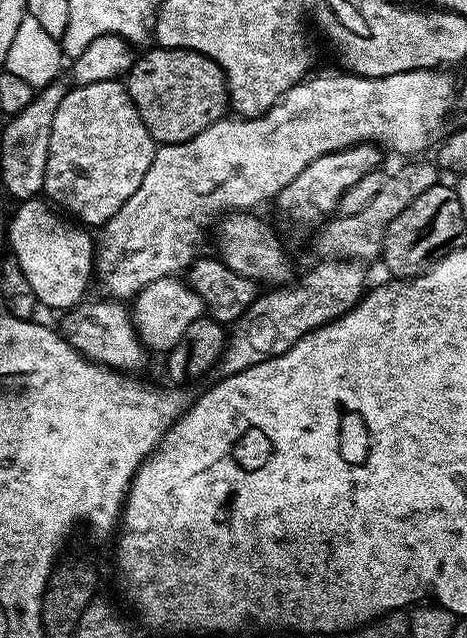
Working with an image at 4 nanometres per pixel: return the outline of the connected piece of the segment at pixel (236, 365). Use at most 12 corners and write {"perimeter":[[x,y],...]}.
{"perimeter":[[326,259],[303,283],[258,294],[232,324],[217,379],[346,315],[360,262]]}

